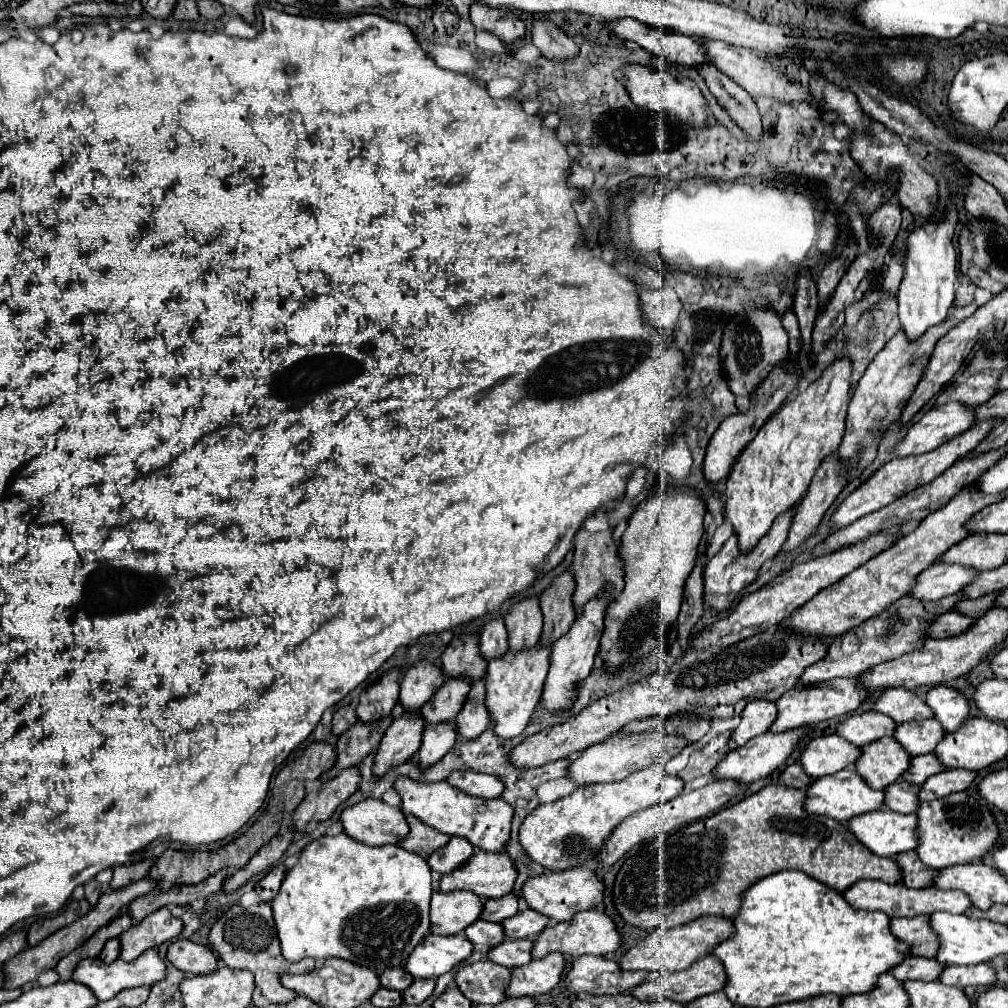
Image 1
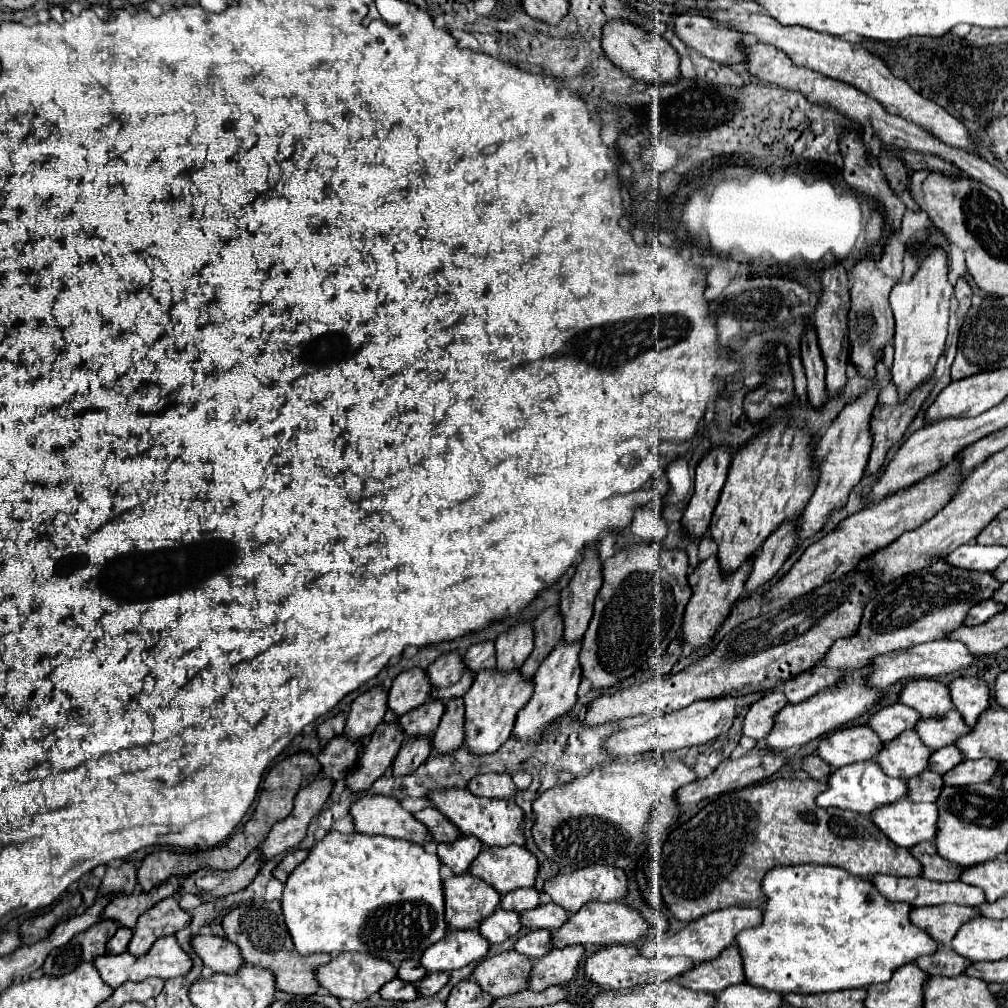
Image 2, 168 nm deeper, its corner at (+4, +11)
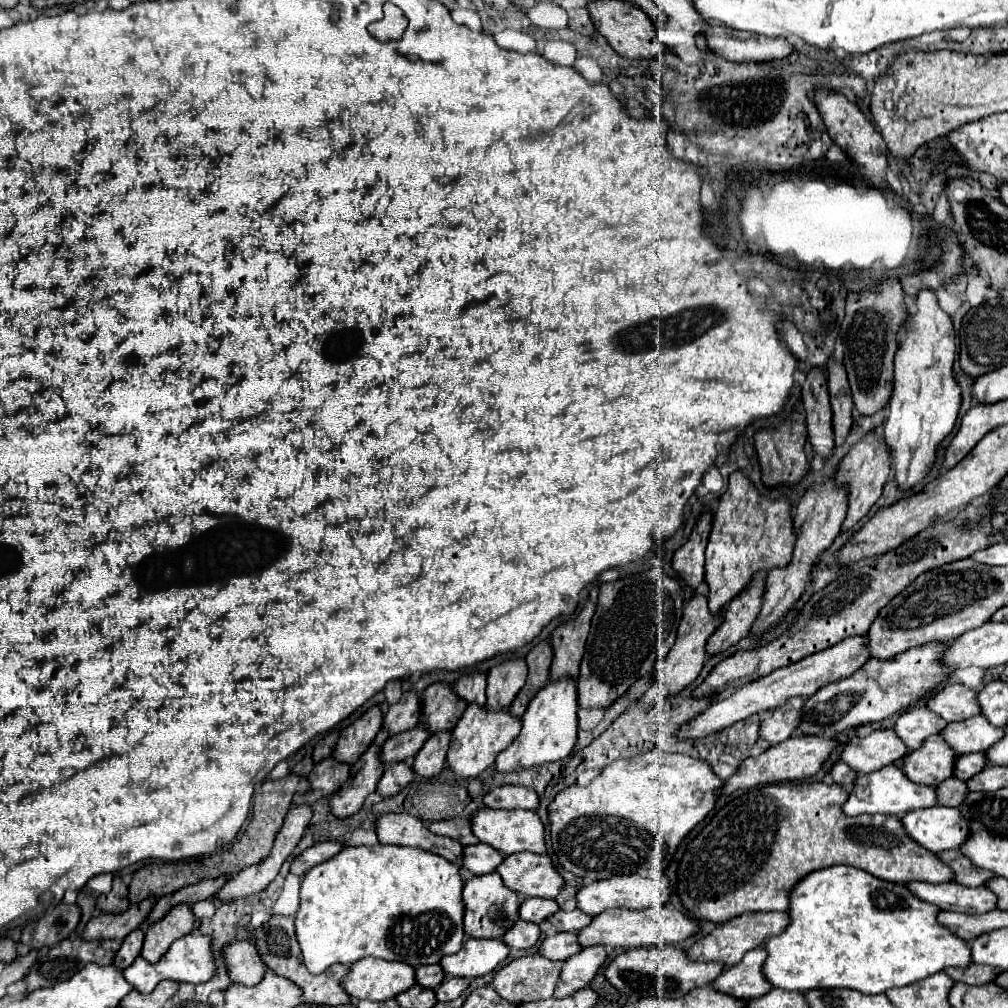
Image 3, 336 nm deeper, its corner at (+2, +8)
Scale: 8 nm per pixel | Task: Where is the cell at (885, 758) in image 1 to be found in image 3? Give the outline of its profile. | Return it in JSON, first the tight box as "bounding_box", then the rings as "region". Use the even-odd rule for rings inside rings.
{"bounding_box":[903,734,957,786],"region":[[[937,734],[929,736],[919,750],[909,752],[903,758],[903,772],[917,784],[937,786],[953,776],[957,752]]]}

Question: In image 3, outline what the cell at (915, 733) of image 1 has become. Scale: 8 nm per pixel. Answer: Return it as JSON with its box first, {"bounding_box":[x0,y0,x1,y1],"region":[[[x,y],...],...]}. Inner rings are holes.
{"bounding_box":[941,716,1003,754],"region":[[[973,716],[963,722],[949,724],[941,736],[949,740],[955,752],[971,754],[971,752],[985,752],[993,744],[1003,738],[1003,728],[997,728],[985,720],[985,716]]]}

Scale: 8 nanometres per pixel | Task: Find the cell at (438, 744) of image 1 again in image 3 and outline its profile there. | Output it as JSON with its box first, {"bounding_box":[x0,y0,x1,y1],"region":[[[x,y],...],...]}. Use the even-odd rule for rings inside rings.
{"bounding_box":[377,764,413,798],"region":[[[389,764],[377,784],[377,792],[383,798],[399,794],[413,780],[413,770],[409,764]]]}

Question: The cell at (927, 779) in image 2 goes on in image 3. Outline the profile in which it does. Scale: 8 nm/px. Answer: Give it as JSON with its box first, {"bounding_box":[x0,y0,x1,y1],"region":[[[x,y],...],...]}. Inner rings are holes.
{"bounding_box":[937,778,967,806],"region":[[[949,778],[937,786],[939,804],[943,806],[961,806],[967,796],[967,784],[957,778]]]}

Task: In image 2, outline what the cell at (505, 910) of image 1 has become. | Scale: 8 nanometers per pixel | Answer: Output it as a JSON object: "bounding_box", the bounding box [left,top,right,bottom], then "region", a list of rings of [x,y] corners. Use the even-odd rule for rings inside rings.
{"bounding_box":[499,889,539,911],"region":[[[515,889],[507,895],[501,897],[499,907],[505,911],[525,911],[525,909],[533,909],[539,905],[539,893],[535,889]]]}

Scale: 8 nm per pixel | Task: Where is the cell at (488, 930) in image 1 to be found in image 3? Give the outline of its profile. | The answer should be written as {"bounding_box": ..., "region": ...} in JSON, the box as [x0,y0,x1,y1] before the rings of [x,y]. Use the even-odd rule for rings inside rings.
{"bounding_box":[503,920,541,950],"region":[[[519,920],[503,938],[503,942],[511,948],[517,948],[517,950],[527,950],[531,946],[535,946],[535,942],[539,940],[541,936],[541,930],[537,924],[531,924],[531,922],[523,922]]]}

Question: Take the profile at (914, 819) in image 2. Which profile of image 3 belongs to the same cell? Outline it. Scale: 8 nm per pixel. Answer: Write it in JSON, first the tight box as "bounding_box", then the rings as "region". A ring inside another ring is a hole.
{"bounding_box":[903,806,969,854],"region":[[[933,806],[921,812],[909,812],[903,818],[909,836],[939,854],[943,850],[955,850],[969,838],[969,826],[957,808]]]}

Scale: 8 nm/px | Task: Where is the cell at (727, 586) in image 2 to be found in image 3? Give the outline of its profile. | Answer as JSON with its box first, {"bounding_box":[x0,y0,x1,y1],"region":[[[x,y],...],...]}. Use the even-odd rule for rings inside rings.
{"bounding_box":[653,594,723,696],"region":[[[693,594],[693,598],[687,602],[685,612],[683,612],[683,620],[679,624],[677,630],[677,640],[673,644],[673,648],[669,650],[669,654],[665,656],[663,662],[657,662],[653,668],[653,682],[663,684],[667,690],[667,696],[675,696],[679,694],[683,688],[687,688],[701,672],[705,660],[707,660],[707,652],[705,652],[705,644],[707,638],[717,630],[717,626],[721,624],[721,616],[723,614],[711,614],[707,608],[707,598]]]}

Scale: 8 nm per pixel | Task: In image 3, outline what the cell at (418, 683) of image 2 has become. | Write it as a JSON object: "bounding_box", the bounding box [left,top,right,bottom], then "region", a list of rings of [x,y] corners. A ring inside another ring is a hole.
{"bounding_box":[383,692,421,736],"region":[[[403,692],[401,700],[389,706],[389,712],[383,720],[383,728],[387,728],[389,736],[411,730],[419,724],[421,708],[419,708],[419,698],[415,692]]]}

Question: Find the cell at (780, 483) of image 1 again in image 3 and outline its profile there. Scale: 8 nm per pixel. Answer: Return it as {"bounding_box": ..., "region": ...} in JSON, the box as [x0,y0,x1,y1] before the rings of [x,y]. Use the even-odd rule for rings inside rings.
{"bounding_box":[705,472,795,614],"region":[[[733,472],[729,476],[727,492],[719,498],[713,512],[713,530],[707,544],[705,582],[709,586],[709,610],[719,614],[735,596],[739,596],[755,578],[757,572],[785,568],[795,546],[795,530],[791,518],[791,504],[785,498],[767,500],[757,494],[757,488],[743,476]]]}

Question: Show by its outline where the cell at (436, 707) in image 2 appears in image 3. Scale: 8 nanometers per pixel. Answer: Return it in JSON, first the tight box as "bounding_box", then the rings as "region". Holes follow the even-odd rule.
{"bounding_box":[381,726,429,764],"region":[[[423,726],[387,738],[387,742],[381,746],[381,762],[383,764],[411,762],[411,758],[419,752],[419,748],[425,744],[427,738],[429,732]]]}

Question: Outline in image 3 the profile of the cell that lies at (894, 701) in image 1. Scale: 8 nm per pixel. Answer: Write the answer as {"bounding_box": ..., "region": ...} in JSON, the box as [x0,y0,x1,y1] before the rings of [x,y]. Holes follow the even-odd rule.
{"bounding_box":[927,684,981,722],"region":[[[963,684],[945,686],[939,694],[929,698],[927,706],[947,722],[961,722],[981,714],[981,708],[977,704],[977,690],[971,690]]]}

